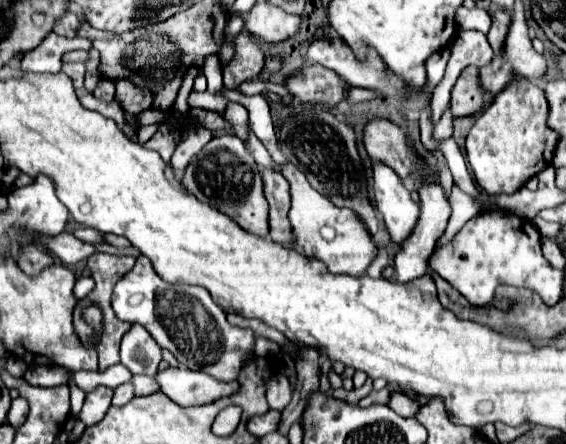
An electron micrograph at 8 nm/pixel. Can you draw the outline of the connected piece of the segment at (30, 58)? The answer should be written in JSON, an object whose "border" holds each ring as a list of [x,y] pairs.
{"border":[[[79,28],[75,38],[63,38],[57,34],[47,36],[39,48],[31,50],[21,60],[23,72],[45,72],[45,74],[57,74],[61,72],[61,56],[68,51],[89,50],[91,42],[87,40],[84,30]]]}

